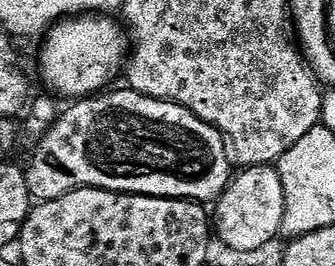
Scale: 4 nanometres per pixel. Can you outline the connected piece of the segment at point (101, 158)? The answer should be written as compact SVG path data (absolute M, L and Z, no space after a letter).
M125 87L118 93L113 92L78 100L77 109L69 109L66 113L64 110L44 137L36 142L33 162L27 165L25 174L30 198L40 203L59 199L82 187L92 187L112 193L134 193L140 197L176 197L178 201L216 202L231 180L231 153L219 130L173 101L157 101L154 97L145 97Z

